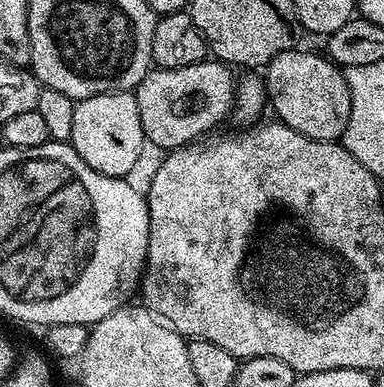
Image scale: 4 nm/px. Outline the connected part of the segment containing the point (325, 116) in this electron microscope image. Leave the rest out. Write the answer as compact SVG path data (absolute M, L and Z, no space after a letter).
M295 47L288 51L280 51L264 66L264 84L268 94L268 105L273 116L283 125L292 127L300 135L317 141L338 141L348 127L348 119L352 111L350 92L346 82L346 74L339 66L335 65L329 57L321 52L309 53L303 47Z

